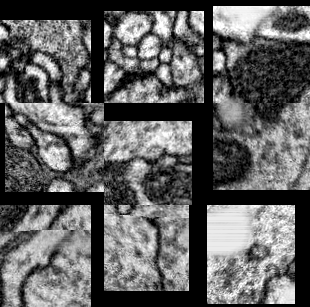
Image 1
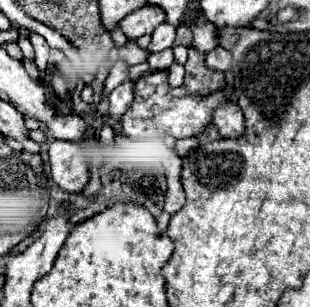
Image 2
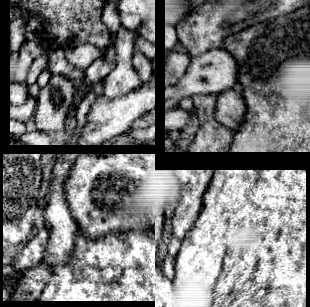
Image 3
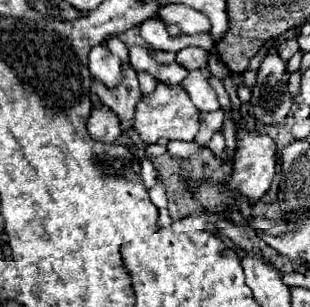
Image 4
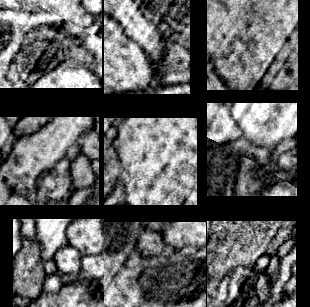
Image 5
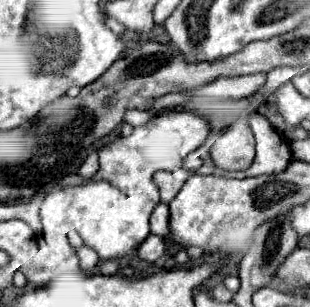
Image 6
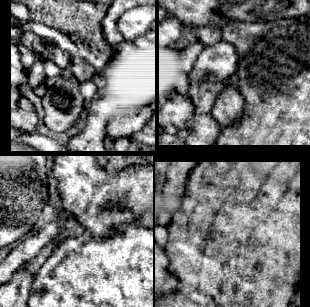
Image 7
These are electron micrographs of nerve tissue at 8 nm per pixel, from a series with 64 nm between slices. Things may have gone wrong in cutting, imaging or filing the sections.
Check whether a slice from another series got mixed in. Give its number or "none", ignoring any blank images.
6

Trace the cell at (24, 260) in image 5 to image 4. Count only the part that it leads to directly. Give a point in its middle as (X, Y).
(121, 101)

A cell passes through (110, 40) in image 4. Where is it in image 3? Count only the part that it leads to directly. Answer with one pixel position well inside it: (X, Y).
(174, 67)

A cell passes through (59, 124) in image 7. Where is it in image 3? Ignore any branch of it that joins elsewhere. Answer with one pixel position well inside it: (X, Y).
(53, 105)

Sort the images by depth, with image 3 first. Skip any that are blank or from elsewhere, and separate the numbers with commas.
3, 7, 4, 2, 1, 5

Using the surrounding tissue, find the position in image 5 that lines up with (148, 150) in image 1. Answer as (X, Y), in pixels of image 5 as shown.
(9, 5)

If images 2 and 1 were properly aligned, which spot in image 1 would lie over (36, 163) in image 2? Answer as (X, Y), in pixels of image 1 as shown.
(26, 149)

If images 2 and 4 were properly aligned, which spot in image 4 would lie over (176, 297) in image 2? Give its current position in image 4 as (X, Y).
(120, 294)

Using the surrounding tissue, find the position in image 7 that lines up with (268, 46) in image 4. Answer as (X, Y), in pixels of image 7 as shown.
(71, 40)

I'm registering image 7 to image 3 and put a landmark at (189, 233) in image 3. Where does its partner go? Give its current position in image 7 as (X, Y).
(181, 214)

